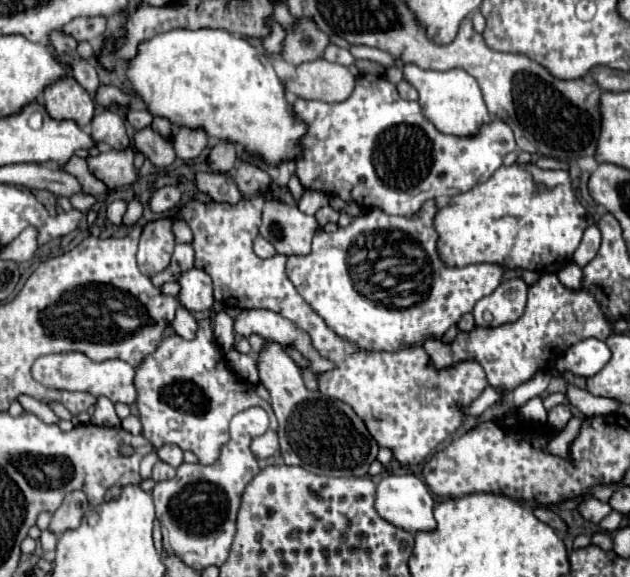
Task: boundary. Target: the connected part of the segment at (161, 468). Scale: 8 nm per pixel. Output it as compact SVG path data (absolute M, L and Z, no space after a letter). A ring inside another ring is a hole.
M157 461L155 467L153 467L153 481L159 483L159 481L167 481L167 479L173 479L175 477L175 469L163 461Z

